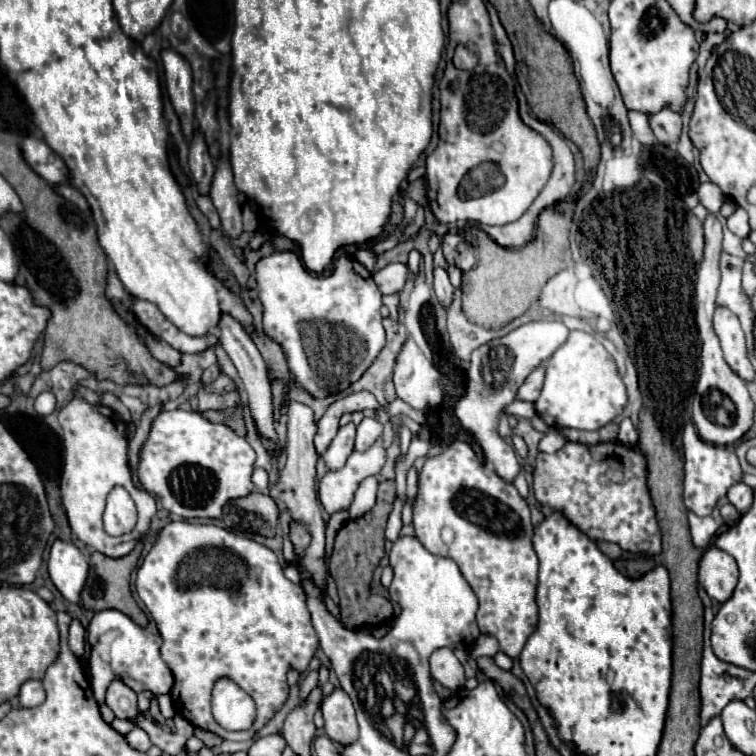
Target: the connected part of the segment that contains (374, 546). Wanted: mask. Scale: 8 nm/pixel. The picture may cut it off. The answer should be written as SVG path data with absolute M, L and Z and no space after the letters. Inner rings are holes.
M387 480L379 484L379 492L377 492L377 504L363 514L361 518L349 520L341 526L341 530L335 536L335 544L333 544L333 554L329 560L329 574L333 576L333 580L337 582L337 590L339 590L339 608L341 608L341 624L347 630L361 630L361 628L369 628L369 626L381 626L387 620L391 620L393 616L393 606L387 598L383 596L373 596L371 594L371 580L373 580L373 572L379 566L381 556L385 554L385 524L387 524L387 516L393 508L393 500L395 500L395 482ZM377 522L379 522L379 540L377 540Z

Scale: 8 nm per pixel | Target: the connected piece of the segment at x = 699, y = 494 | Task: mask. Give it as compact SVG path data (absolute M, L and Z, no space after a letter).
M693 424L683 428L683 452L685 452L685 506L697 516L707 516L715 508L717 500L727 494L727 488L737 484L743 476L735 450L729 446L713 446L697 436Z

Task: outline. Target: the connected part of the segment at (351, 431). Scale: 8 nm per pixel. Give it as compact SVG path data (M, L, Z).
M347 424L343 428L339 428L339 434L335 436L335 440L331 442L331 446L327 448L327 452L321 456L327 470L339 470L349 454L353 452L353 442L355 442L355 424Z

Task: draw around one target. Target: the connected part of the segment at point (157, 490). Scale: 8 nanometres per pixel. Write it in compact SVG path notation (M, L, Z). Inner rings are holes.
M163 410L153 422L139 452L135 474L141 486L161 500L161 506L181 518L221 518L227 500L255 490L251 480L255 452L229 426L205 420L199 412Z

